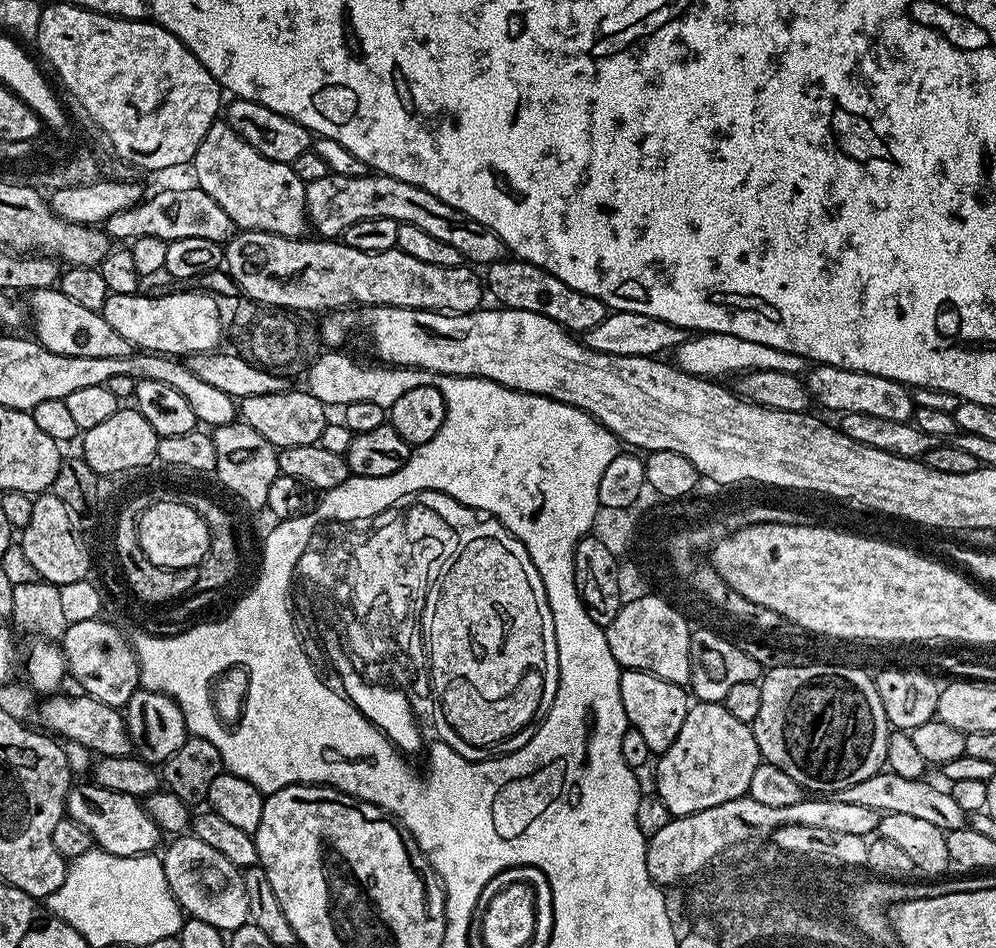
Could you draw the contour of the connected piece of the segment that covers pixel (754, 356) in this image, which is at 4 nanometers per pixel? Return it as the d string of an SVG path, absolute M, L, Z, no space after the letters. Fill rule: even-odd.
M710 332L688 338L683 345L675 349L674 363L683 372L705 378L731 377L741 372L761 372L762 370L782 370L783 372L803 373L806 361L782 350L774 350L770 346L762 346L762 342L746 342L746 338L734 338L730 334Z

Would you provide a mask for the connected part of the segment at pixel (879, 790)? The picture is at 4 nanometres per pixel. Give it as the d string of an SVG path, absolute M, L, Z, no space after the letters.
M881 770L866 778L866 782L858 782L839 792L838 799L851 802L854 806L870 806L870 810L881 814L911 814L913 818L923 818L925 822L944 829L945 833L965 827L966 824L966 813L958 806L951 791L944 789L943 792L928 778L901 778L898 774Z

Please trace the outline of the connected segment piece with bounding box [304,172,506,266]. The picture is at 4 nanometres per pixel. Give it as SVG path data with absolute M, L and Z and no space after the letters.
M329 172L326 178L318 178L318 182L306 185L304 208L308 211L311 231L320 238L343 237L345 230L354 226L354 222L362 222L366 218L390 218L395 224L418 226L418 230L426 230L426 234L438 238L438 242L454 246L460 257L472 266L497 264L506 256L502 238L498 238L494 230L482 226L482 222L474 222L474 218L462 214L462 210L446 206L442 198L434 198L434 194L393 176L369 174L350 178L346 174Z

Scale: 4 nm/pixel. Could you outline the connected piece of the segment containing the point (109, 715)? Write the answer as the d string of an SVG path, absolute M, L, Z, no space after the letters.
M52 694L39 701L38 707L41 714L39 727L45 733L51 734L61 741L69 740L80 743L97 757L133 755L134 749L124 725L121 709L112 708L106 702L98 702L98 698L93 696L60 695Z

